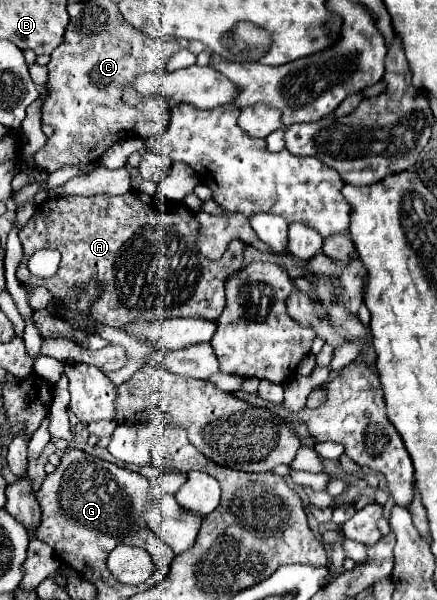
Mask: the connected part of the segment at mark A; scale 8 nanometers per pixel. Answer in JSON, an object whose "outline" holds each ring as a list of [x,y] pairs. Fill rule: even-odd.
{"outline":[[[130,191],[126,195],[98,194],[90,197],[66,195],[46,199],[30,217],[30,221],[20,229],[18,237],[24,249],[24,257],[16,271],[20,283],[26,281],[26,285],[42,285],[56,299],[70,303],[74,301],[78,289],[90,283],[90,279],[98,279],[104,291],[102,297],[92,305],[90,315],[100,325],[110,325],[116,329],[124,329],[126,325],[136,321],[154,321],[178,315],[202,315],[202,319],[218,319],[226,305],[224,283],[228,277],[232,277],[244,267],[242,253],[246,247],[242,241],[234,241],[228,245],[220,261],[208,261],[196,247],[198,221],[194,219],[194,213],[186,205],[178,205],[174,213],[164,215],[156,211],[152,197],[136,191]],[[40,249],[56,249],[62,255],[58,273],[54,273],[48,279],[34,277],[28,271],[28,259]]]}

